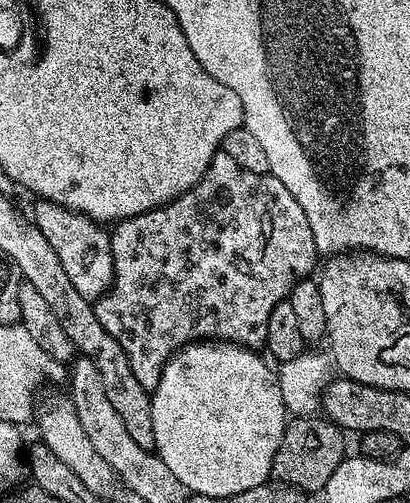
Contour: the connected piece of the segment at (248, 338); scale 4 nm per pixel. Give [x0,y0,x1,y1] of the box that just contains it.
[93,149,320,392]

